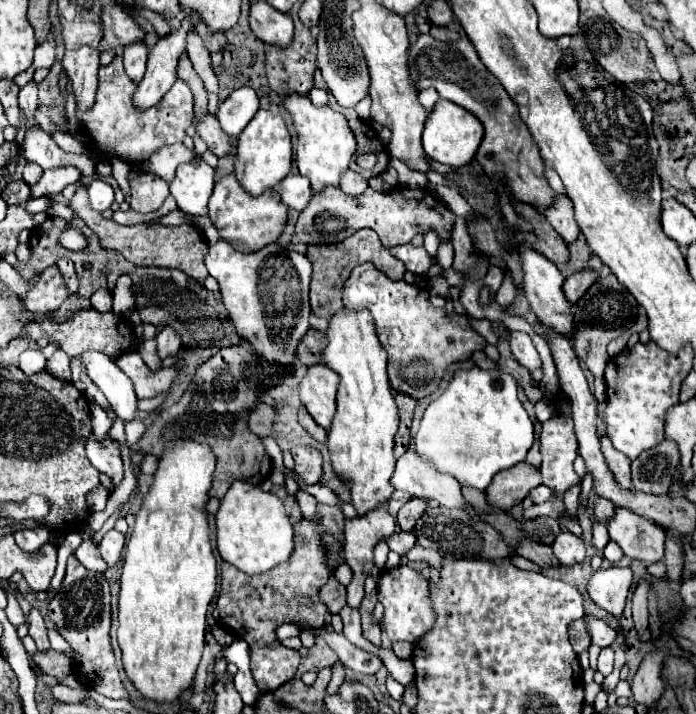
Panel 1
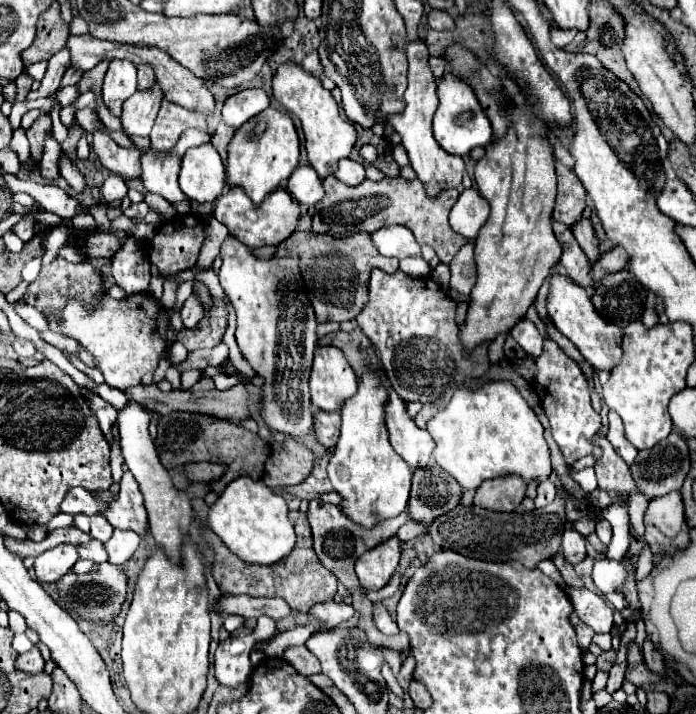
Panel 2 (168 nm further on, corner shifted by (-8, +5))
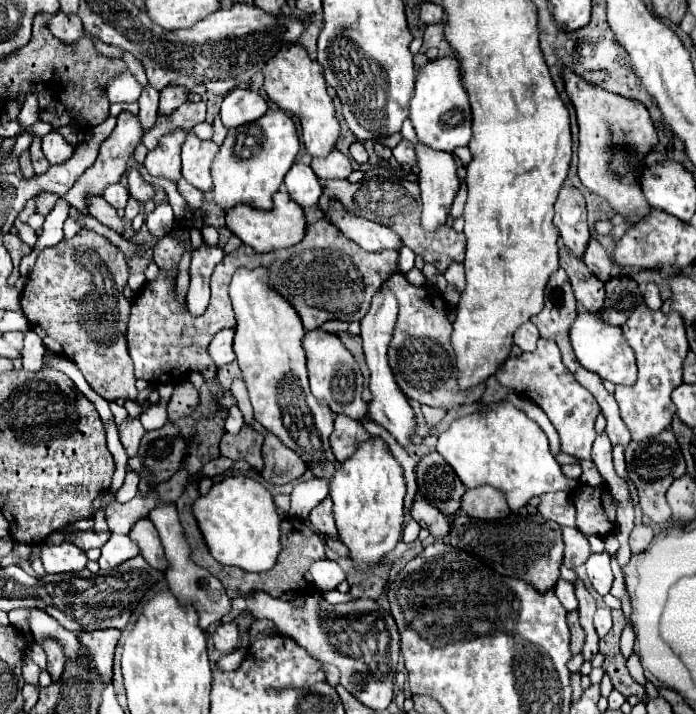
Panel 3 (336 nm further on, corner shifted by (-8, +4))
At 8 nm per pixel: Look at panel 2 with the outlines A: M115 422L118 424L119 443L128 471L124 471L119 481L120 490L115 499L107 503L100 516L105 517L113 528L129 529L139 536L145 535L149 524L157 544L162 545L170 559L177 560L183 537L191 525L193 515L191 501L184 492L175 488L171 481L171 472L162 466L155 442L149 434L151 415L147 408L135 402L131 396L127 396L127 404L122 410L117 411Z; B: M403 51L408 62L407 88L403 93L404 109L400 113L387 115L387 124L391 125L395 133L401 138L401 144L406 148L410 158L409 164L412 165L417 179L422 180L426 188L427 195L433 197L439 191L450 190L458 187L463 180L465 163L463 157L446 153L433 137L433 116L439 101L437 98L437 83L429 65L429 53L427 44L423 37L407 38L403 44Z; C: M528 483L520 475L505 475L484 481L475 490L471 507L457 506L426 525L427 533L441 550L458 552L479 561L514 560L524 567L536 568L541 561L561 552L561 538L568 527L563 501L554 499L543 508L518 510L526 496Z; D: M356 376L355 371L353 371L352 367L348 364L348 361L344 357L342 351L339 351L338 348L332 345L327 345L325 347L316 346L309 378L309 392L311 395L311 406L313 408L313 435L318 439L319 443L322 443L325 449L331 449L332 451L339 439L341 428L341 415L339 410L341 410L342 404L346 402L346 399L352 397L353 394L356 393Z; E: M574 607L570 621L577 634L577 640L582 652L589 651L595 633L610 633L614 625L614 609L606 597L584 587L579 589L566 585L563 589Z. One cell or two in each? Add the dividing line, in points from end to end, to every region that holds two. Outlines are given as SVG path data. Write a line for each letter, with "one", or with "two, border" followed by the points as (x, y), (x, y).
A: two, border (128, 470), (134, 477), (139, 492), (142, 495), (148, 523)
B: one
C: two, border (474, 504), (496, 511), (517, 510)
D: two, border (312, 407), (315, 405), (322, 410), (338, 412)
E: two, border (575, 611), (575, 614), (595, 632)

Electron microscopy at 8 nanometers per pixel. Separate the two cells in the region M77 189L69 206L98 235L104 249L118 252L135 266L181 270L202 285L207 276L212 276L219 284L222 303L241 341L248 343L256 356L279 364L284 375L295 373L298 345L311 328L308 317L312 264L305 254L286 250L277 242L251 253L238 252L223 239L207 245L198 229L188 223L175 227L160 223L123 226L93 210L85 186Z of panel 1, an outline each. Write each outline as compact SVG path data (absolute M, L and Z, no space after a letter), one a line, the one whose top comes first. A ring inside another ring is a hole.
M79 186L76 194L69 202L69 206L76 212L76 215L84 220L84 223L94 231L104 249L113 250L121 254L130 263L135 266L162 267L177 269L191 276L200 284L205 283L209 276L205 265L205 256L208 254L209 245L201 238L198 229L192 224L180 224L179 226L169 227L160 223L156 224L137 224L133 226L123 226L116 224L114 220L102 217L101 212L93 210L90 202L87 188Z
M218 239L215 244L209 245L205 265L209 275L219 284L222 303L241 341L248 343L256 356L279 364L284 375L291 375L296 369L294 365L298 345L311 328L308 324L308 317L311 313L309 286L312 264L305 254L291 252L284 247L285 245L281 243L273 242L261 248L259 252L242 253L233 248L226 240Z

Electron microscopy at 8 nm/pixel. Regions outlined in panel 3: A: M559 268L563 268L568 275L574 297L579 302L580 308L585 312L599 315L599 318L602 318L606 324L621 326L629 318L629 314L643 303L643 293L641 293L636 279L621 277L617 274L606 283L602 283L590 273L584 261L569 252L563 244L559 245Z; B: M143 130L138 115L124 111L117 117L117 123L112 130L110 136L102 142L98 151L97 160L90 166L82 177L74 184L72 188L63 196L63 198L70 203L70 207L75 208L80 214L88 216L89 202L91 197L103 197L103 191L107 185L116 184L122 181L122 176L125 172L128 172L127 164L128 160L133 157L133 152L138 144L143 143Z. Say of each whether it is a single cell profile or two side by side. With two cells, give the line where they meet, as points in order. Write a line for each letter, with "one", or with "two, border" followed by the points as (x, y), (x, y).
A: two, border (605, 283), (604, 302), (599, 314)
B: one

